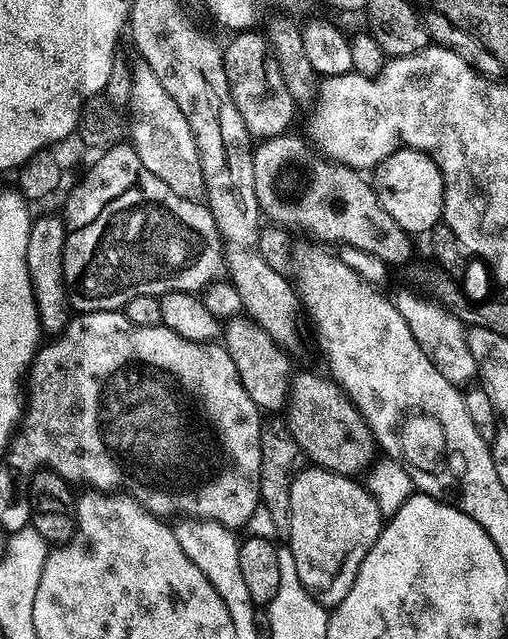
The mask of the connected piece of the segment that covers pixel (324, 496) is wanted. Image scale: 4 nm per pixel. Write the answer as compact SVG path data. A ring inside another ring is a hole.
M310 465L309 470L297 472L290 486L287 503L289 510L289 546L287 553L295 560L295 572L305 589L326 608L337 606L351 592L351 584L355 584L355 576L367 556L367 552L375 544L381 534L383 515L375 504L373 495L360 481L347 474L336 474L324 470L321 466Z

